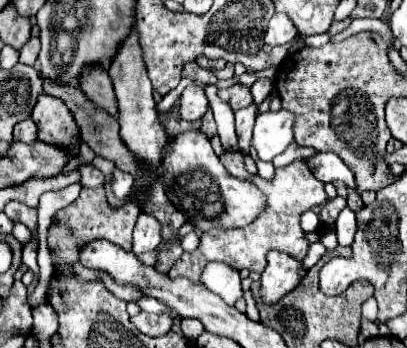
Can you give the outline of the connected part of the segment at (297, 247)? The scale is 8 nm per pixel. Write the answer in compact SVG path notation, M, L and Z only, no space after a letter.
M226 152L220 156L222 164L226 170L246 182L252 182L264 196L266 196L266 208L260 212L260 216L242 228L212 228L202 234L200 246L194 252L184 252L174 266L170 268L170 274L176 276L186 276L192 282L200 282L200 274L204 266L212 260L228 262L232 268L242 270L248 268L250 272L262 272L266 266L266 252L268 250L280 250L296 260L304 260L306 250L308 250L308 240L304 238L304 232L300 228L300 214L304 210L310 210L314 206L326 204L328 196L324 192L324 184L314 178L310 168L306 166L304 160L296 160L284 168L276 168L276 174L272 180L264 180L260 176L250 176L244 168L244 156L240 152Z

